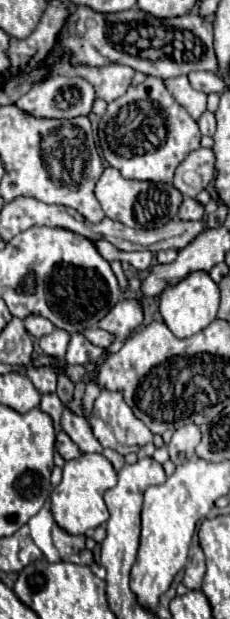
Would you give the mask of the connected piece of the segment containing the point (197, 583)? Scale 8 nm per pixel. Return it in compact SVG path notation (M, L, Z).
M196 549L196 551L190 555L190 561L186 563L186 573L184 573L182 583L184 583L188 589L196 589L196 591L198 591L198 589L202 587L204 573L206 573L204 553L202 553L202 549Z

